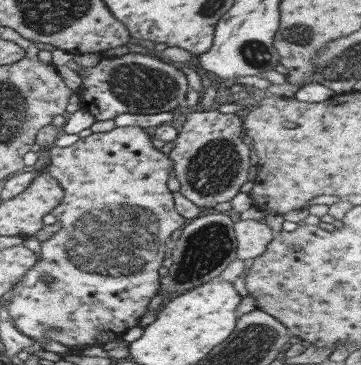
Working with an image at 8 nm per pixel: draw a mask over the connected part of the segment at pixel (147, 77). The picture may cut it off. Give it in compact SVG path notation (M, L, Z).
M126 53L121 57L100 59L94 67L78 67L81 78L78 90L79 109L90 113L95 121L114 119L120 113L152 115L164 111L179 111L185 102L190 82L186 75L158 58L136 53Z

